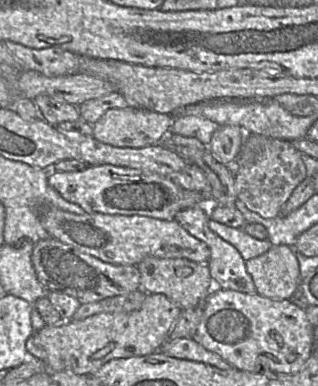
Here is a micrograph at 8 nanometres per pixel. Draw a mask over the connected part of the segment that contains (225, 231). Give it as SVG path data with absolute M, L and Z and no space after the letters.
M209 219L209 228L233 245L245 261L261 256L273 246L268 239L255 239L247 234L243 228L232 228L213 219Z

